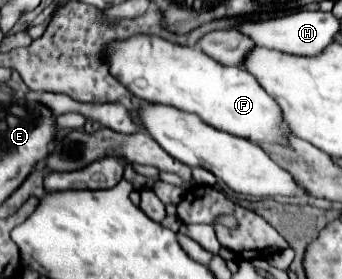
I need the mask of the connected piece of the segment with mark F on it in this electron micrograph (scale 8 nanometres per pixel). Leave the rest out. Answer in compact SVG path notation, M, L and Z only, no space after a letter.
M145 34L115 42L109 50L111 54L107 56L111 58L107 60L111 62L111 74L137 98L197 114L203 122L209 122L209 126L249 138L255 144L289 144L291 130L287 122L283 122L279 104L245 68L223 66L197 48L171 44L163 38Z

